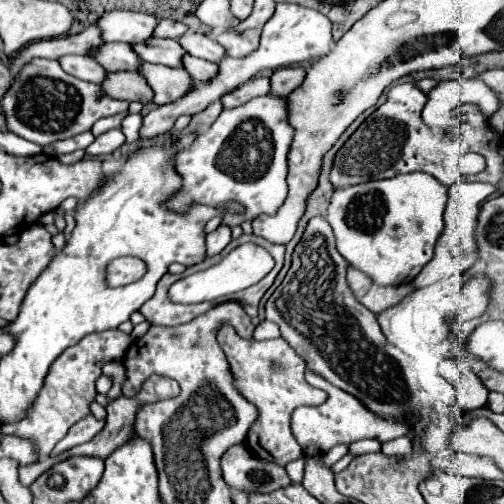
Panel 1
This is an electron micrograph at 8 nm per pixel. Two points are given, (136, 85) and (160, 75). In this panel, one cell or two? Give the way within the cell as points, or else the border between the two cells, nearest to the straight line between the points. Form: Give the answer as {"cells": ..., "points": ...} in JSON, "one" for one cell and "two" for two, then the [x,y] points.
{"cells":"two","points":[[140,71],[141,75],[144,75],[146,77],[146,80],[148,81],[150,88],[152,88],[153,90],[153,101]]}

